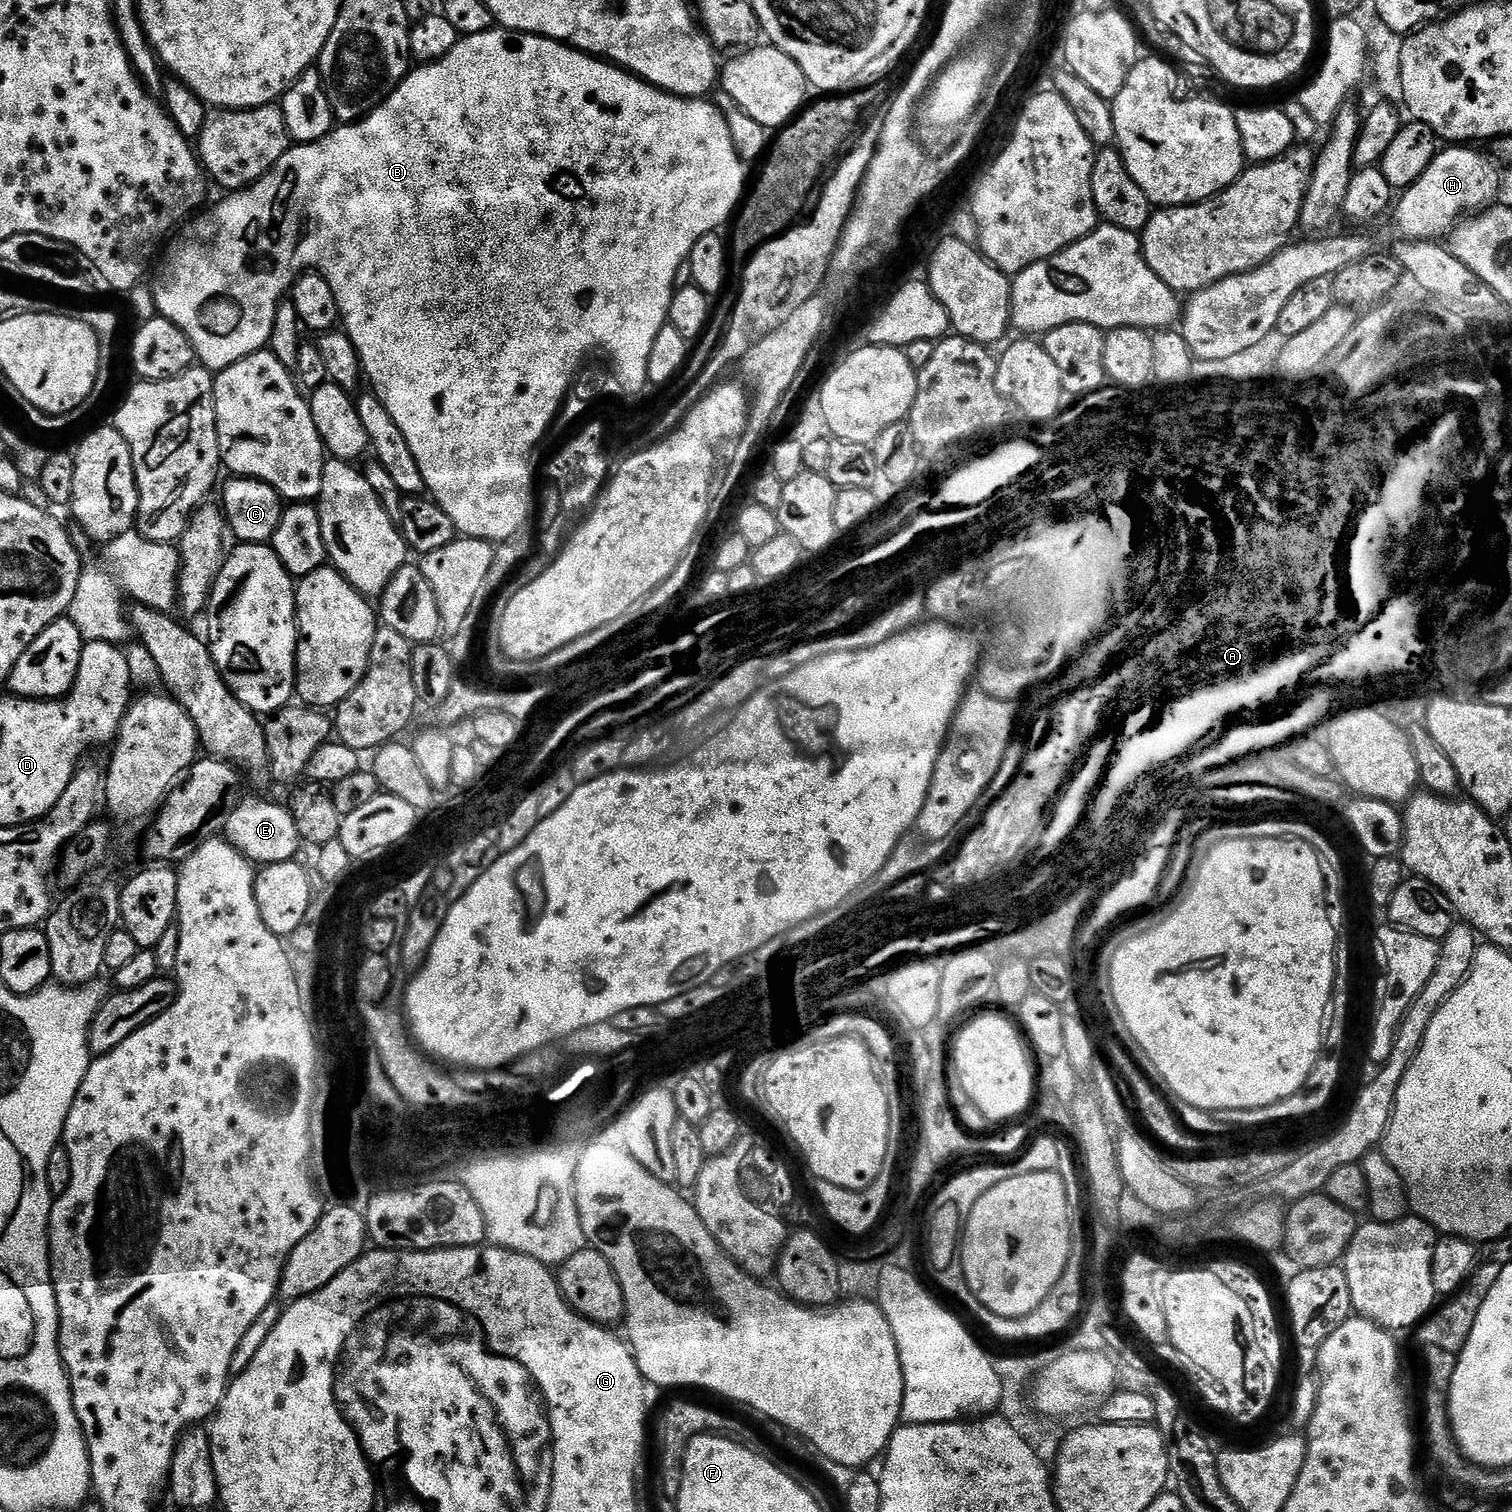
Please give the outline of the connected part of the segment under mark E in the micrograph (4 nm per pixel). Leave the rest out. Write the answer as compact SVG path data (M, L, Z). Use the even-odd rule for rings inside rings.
M260 794L252 795L256 796L245 795L239 800L224 820L223 839L256 866L296 860L296 851L300 848L300 840L302 841L302 829L296 825L292 808L279 804L276 800L263 800Z

